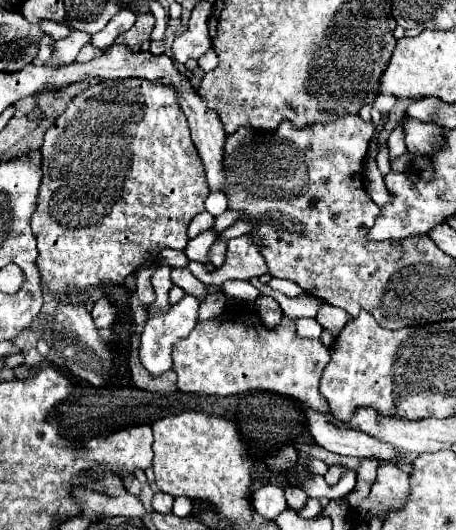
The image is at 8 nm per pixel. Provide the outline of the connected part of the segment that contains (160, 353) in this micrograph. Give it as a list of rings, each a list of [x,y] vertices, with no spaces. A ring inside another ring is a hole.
[[[185,295],[179,303],[175,303],[167,313],[163,315],[155,315],[155,317],[149,317],[147,323],[145,323],[145,329],[143,329],[143,335],[141,335],[141,347],[139,347],[139,357],[141,357],[141,363],[143,367],[159,377],[163,375],[165,371],[171,369],[173,361],[171,361],[171,347],[177,339],[181,337],[187,337],[191,333],[191,329],[197,325],[197,319],[199,319],[199,305],[201,301],[199,299],[193,299],[191,295]]]

